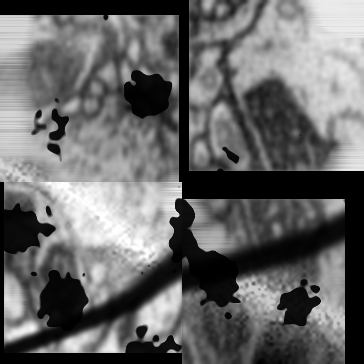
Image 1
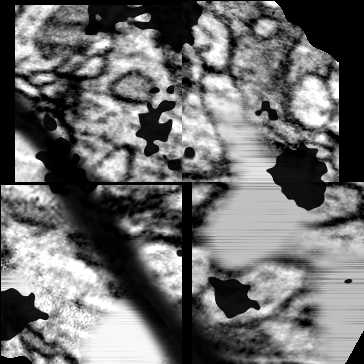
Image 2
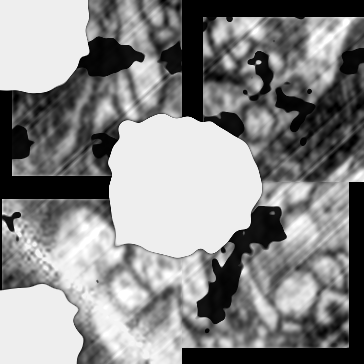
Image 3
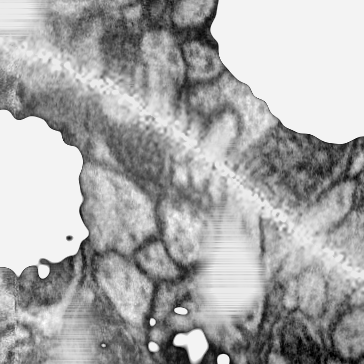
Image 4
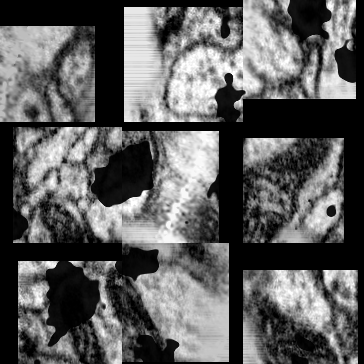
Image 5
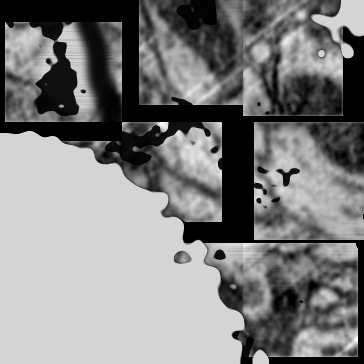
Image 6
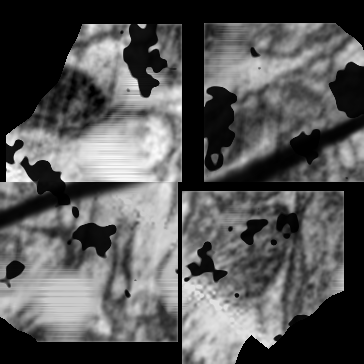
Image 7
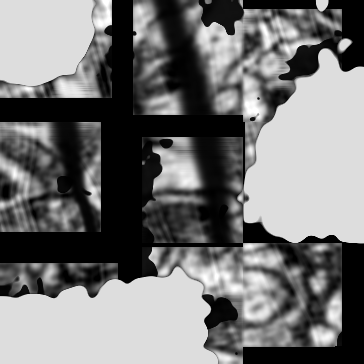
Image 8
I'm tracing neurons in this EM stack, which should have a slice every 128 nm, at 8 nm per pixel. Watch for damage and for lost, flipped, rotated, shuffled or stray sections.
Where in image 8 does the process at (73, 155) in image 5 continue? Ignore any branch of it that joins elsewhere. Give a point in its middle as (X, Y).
(281, 26)

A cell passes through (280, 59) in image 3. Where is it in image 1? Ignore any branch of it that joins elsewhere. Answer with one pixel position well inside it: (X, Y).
(72, 106)

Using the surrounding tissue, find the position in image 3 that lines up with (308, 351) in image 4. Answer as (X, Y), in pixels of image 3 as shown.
(248, 322)

